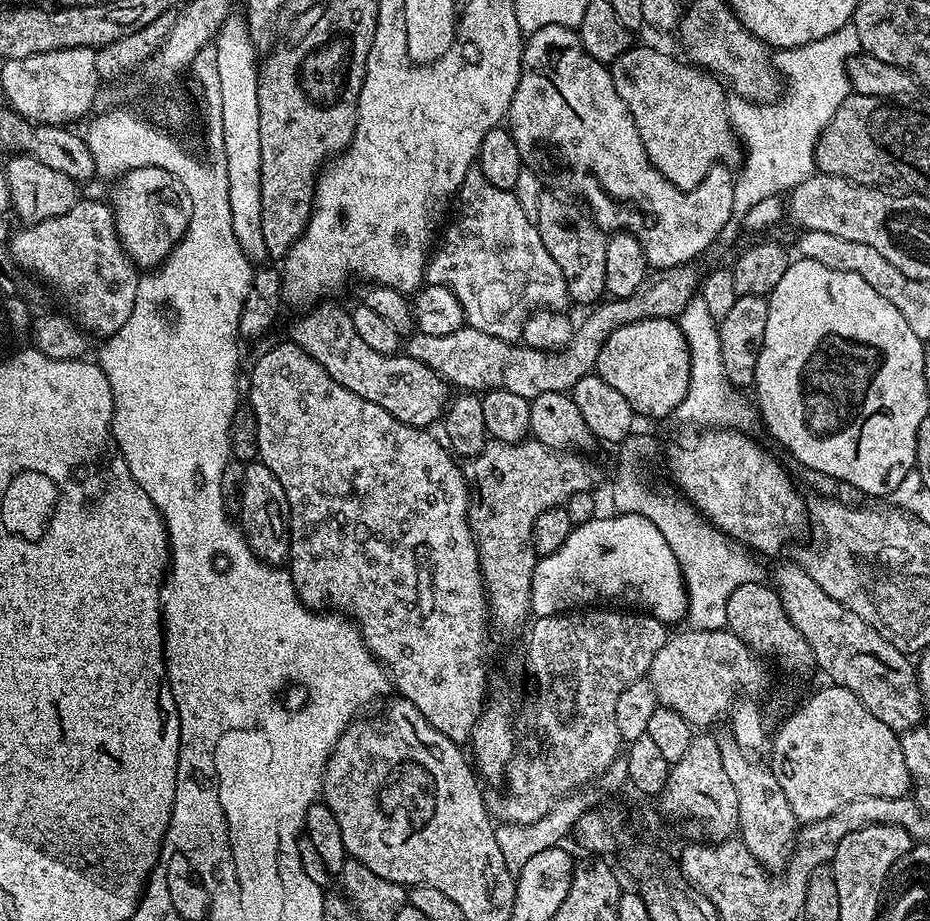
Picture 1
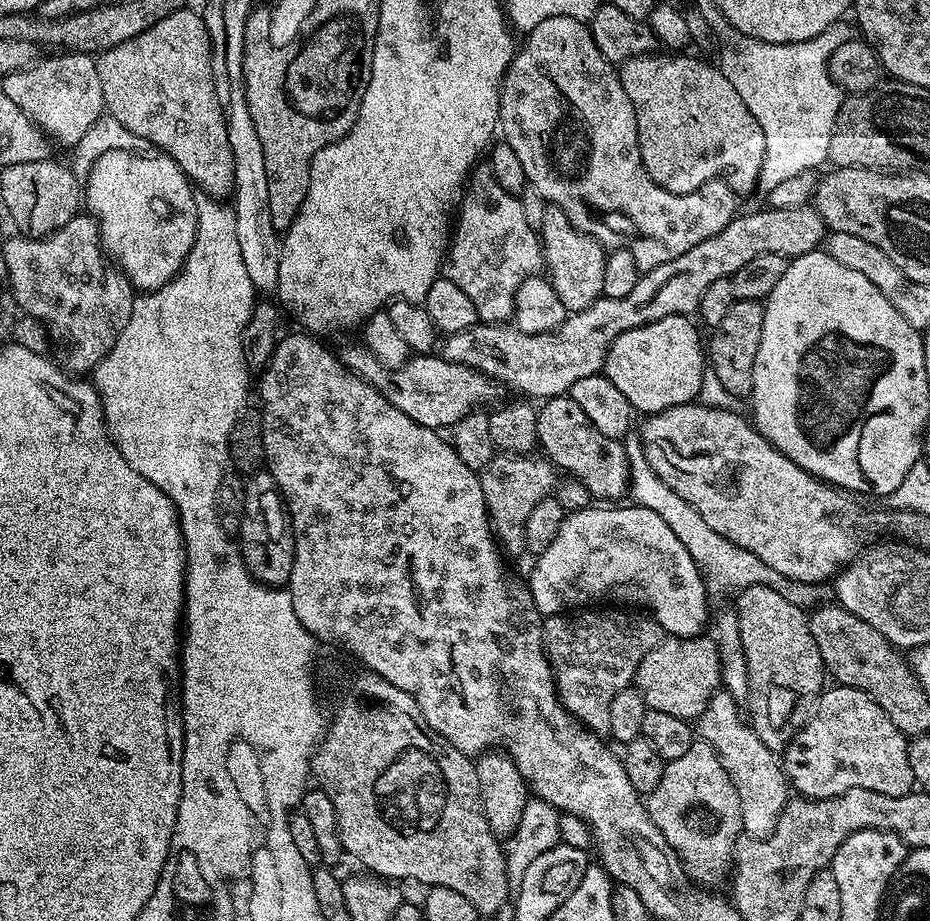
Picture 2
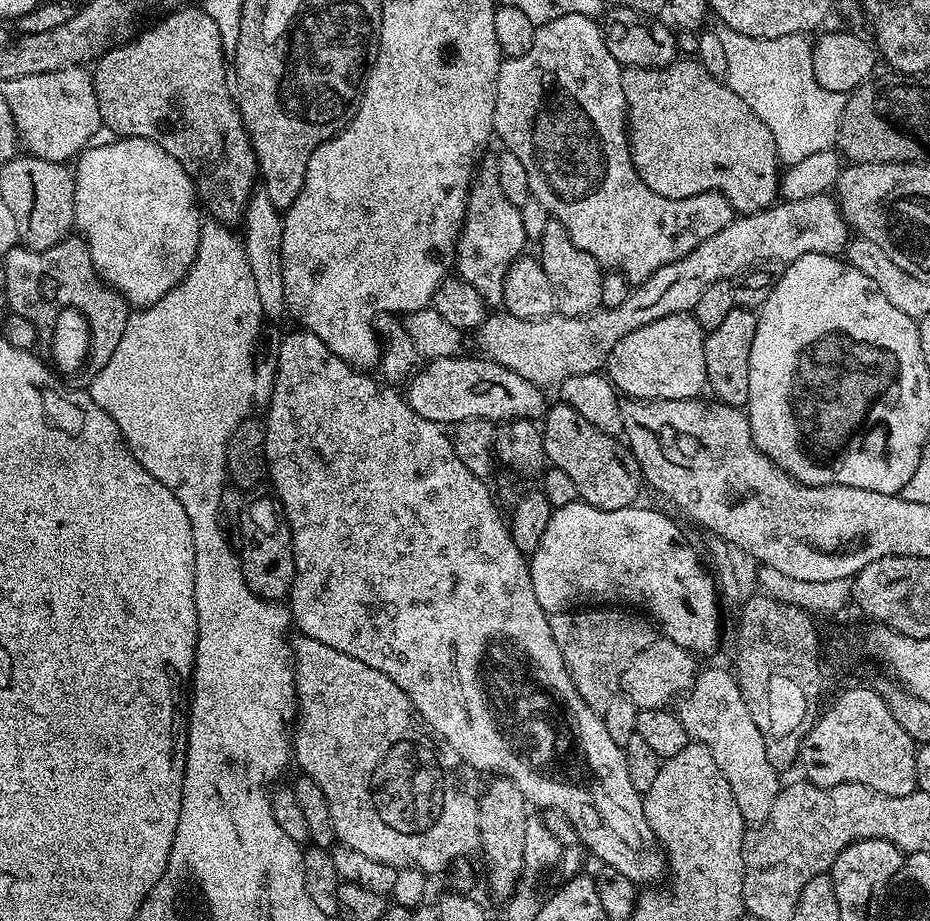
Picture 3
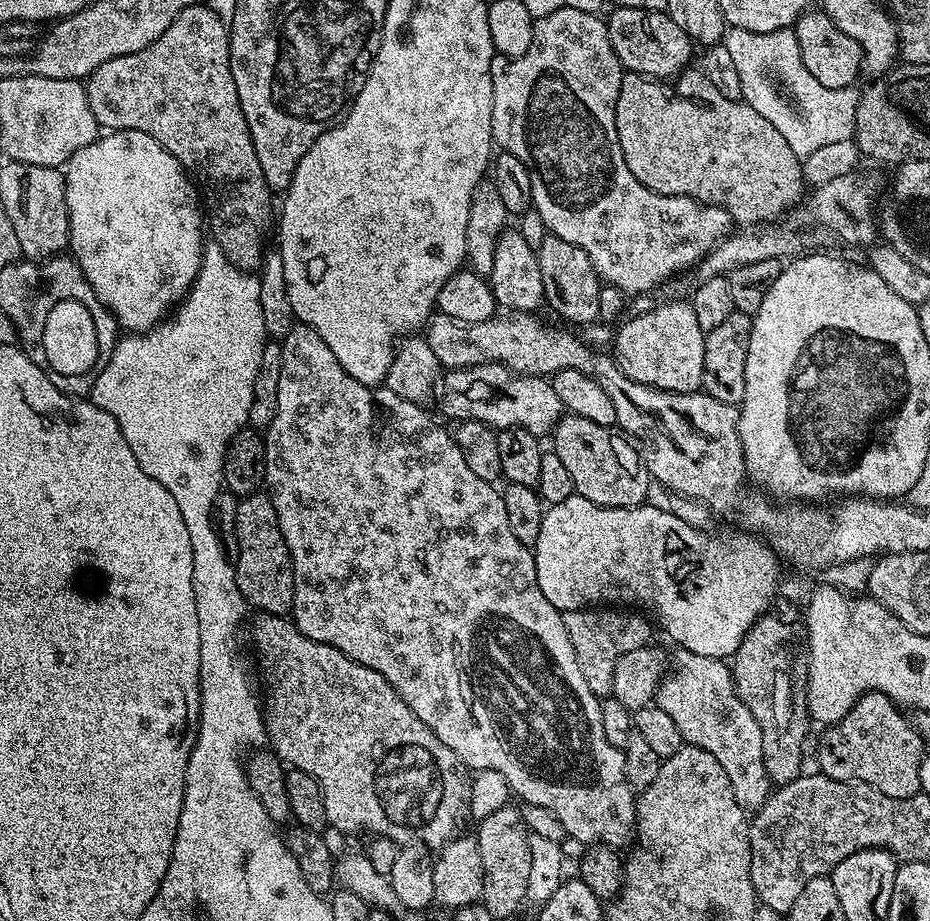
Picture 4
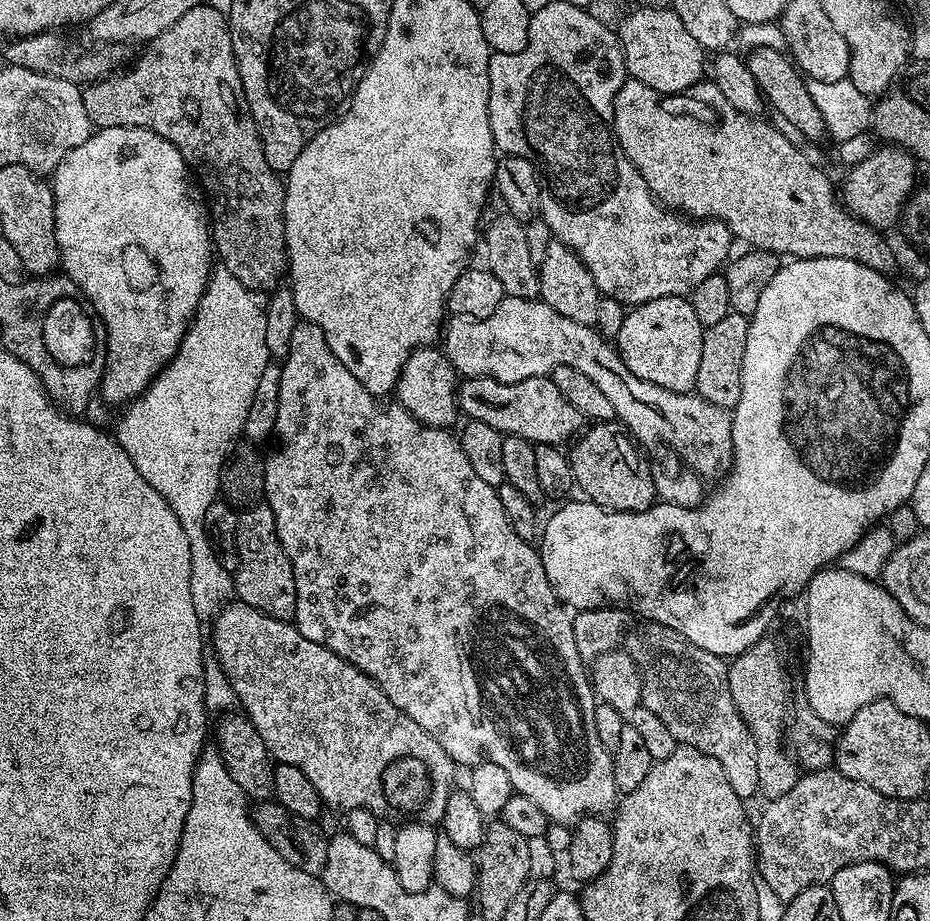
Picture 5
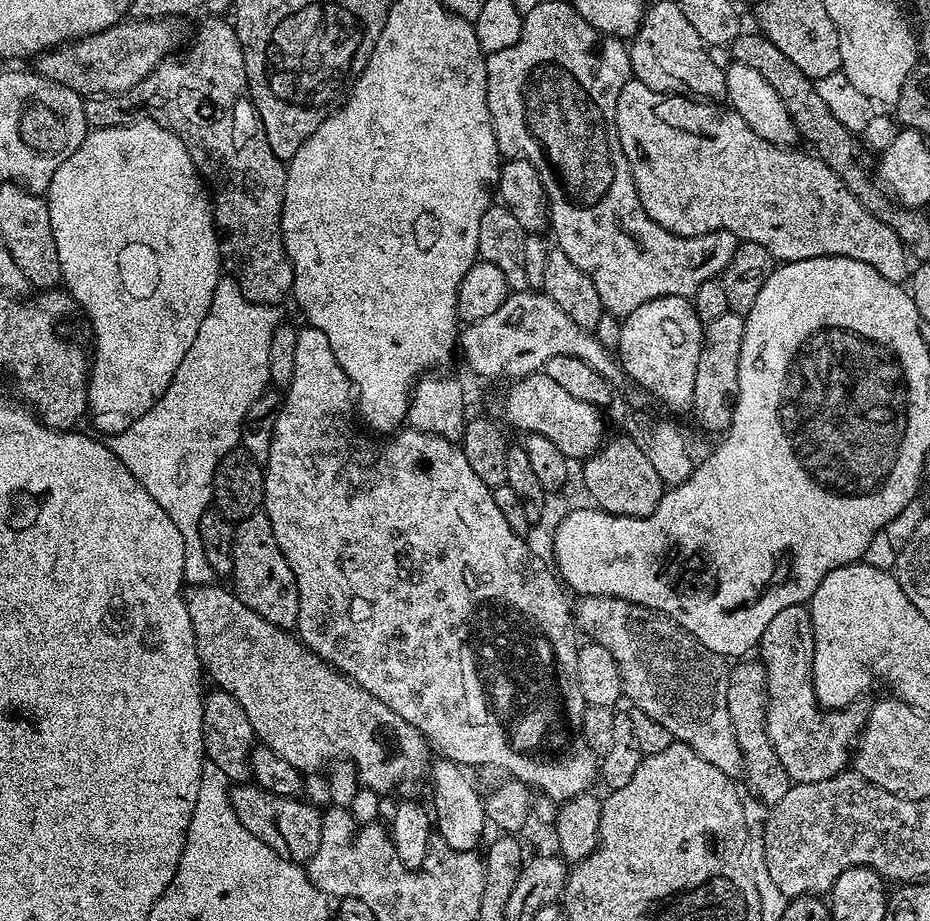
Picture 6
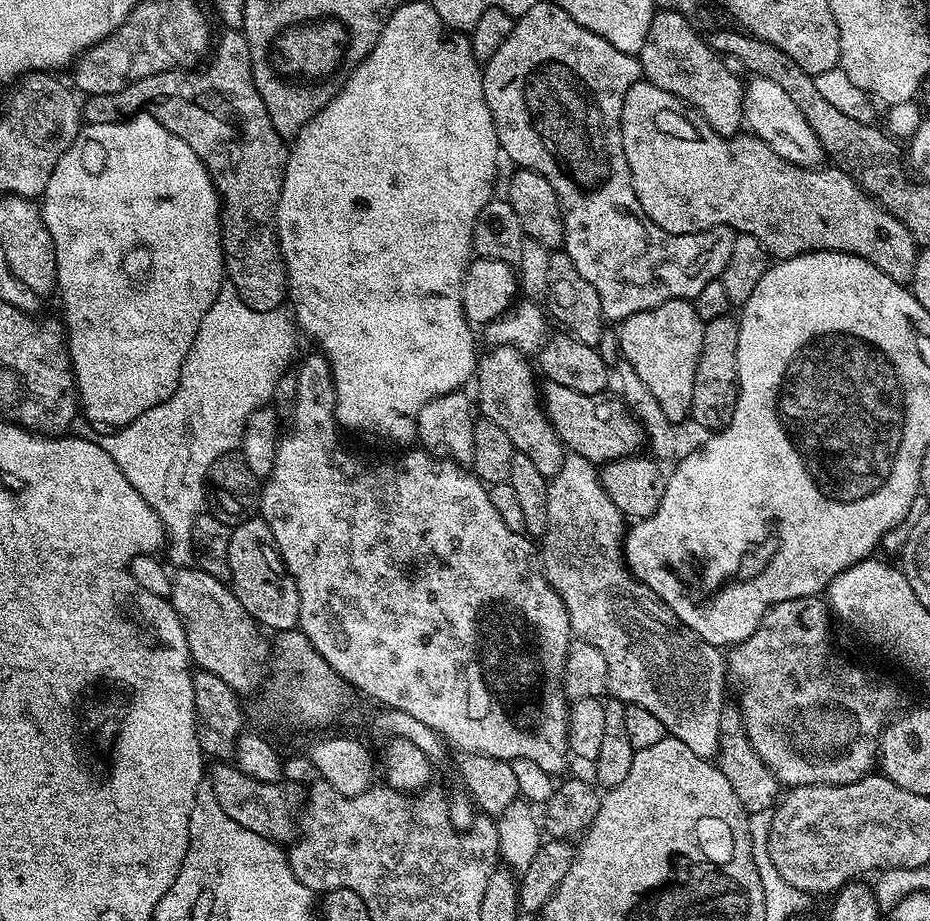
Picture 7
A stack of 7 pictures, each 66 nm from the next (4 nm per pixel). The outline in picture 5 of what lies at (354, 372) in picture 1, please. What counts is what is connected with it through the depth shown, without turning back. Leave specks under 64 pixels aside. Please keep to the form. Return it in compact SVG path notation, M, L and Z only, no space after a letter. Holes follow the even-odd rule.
M551 375L526 378L513 384L500 384L489 376L465 379L458 388L458 408L468 420L486 422L504 436L521 436L535 445L563 445L563 440L571 441L582 425L580 412L558 394Z

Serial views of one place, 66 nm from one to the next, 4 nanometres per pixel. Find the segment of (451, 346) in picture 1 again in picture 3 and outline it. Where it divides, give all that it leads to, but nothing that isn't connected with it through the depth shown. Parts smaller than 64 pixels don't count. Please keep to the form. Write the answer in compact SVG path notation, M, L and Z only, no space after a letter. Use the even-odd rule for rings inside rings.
M828 192L814 194L813 197L802 198L801 201L792 201L785 199L783 202L777 202L770 208L762 208L758 212L750 212L747 214L737 215L722 230L718 230L718 234L714 234L710 238L706 238L706 242L702 242L694 250L690 250L690 254L686 254L682 258L678 258L674 262L670 262L666 266L662 266L658 270L654 270L654 274L650 274L650 278L646 278L640 284L633 287L632 293L626 298L626 302L613 308L599 307L589 316L561 316L559 314L551 314L543 319L523 320L522 318L509 316L503 310L493 311L482 322L480 328L475 329L476 344L480 347L479 355L486 360L493 360L498 366L506 366L506 370L514 370L514 374L522 374L522 378L526 378L526 382L534 382L538 387L545 390L551 389L550 386L558 386L566 378L570 378L574 374L590 374L591 372L600 372L608 363L608 355L614 350L614 346L618 346L618 342L622 342L622 338L626 338L626 334L630 334L630 330L638 330L638 326L646 326L650 322L658 322L658 318L666 318L670 314L678 314L679 312L691 313L698 306L698 298L702 298L702 290L706 290L706 286L710 286L719 280L731 280L737 276L742 270L752 267L754 264L760 264L764 260L782 260L791 262L802 258L802 254L813 252L814 254L826 254L827 256L835 256L845 251L846 245L850 239L850 229L848 223L844 221L844 217L840 215L840 206Z

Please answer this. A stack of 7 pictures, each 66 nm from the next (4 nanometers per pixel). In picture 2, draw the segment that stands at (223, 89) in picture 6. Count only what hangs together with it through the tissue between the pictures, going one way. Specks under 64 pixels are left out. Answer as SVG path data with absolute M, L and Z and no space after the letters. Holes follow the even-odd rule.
M185 6L172 12L162 22L150 26L142 34L122 42L95 57L98 78L102 82L104 111L112 116L137 139L150 140L163 155L175 161L188 179L203 193L217 198L231 197L234 191L234 166L228 141L228 122L222 100L216 97L216 80L212 77L214 49L199 11L191 12Z

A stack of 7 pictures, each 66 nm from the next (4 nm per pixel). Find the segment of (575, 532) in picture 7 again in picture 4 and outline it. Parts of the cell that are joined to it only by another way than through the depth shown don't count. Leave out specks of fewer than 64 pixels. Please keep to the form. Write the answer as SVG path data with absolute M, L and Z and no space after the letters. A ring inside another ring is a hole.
M683 650L677 653L676 676L668 674L661 680L660 687L656 689L655 707L670 714L670 719L674 726L678 726L685 745L701 748L714 754L714 758L718 758L722 770L726 770L726 778L730 778L730 786L734 790L734 798L738 798L738 806L745 810L758 810L767 802L770 795L770 781L762 754L762 730L758 730L754 714L750 714L750 710L736 693L731 667L723 659L714 656L703 656Z

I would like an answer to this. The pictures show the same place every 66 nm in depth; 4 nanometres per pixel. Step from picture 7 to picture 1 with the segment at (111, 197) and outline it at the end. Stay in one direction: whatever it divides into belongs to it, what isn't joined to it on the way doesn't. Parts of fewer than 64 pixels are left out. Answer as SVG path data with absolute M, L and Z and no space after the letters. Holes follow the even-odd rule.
M130 168L121 176L124 177L117 182L116 193L110 199L116 218L116 233L133 264L151 270L170 255L186 234L192 213L190 194L186 194L186 186L164 168Z

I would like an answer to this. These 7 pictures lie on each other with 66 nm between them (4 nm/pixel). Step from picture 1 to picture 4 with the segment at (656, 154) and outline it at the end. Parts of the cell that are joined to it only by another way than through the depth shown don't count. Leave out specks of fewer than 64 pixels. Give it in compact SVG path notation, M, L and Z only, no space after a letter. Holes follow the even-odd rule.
M685 70L680 73L676 84L671 88L671 83L652 79L651 76L639 76L636 72L625 71L624 81L618 90L618 102L616 103L616 129L618 130L618 142L622 146L622 158L626 158L626 166L630 166L630 174L638 178L650 190L654 190L663 196L688 196L692 200L698 200L702 204L717 204L719 208L725 208L732 216L733 221L740 226L756 226L761 222L776 222L787 217L788 212L796 203L803 201L806 196L806 181L801 168L801 157L786 146L786 138L758 114L743 99L731 100L721 93L716 86L706 78L700 70Z

